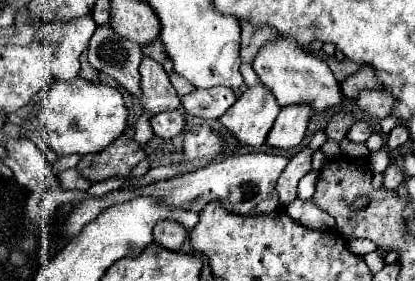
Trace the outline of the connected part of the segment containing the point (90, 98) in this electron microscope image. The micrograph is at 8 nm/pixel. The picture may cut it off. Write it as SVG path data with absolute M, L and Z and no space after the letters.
M82 77L70 81L56 81L37 112L37 121L44 131L45 142L58 155L72 153L100 153L116 141L128 123L128 109L118 89L94 85Z

